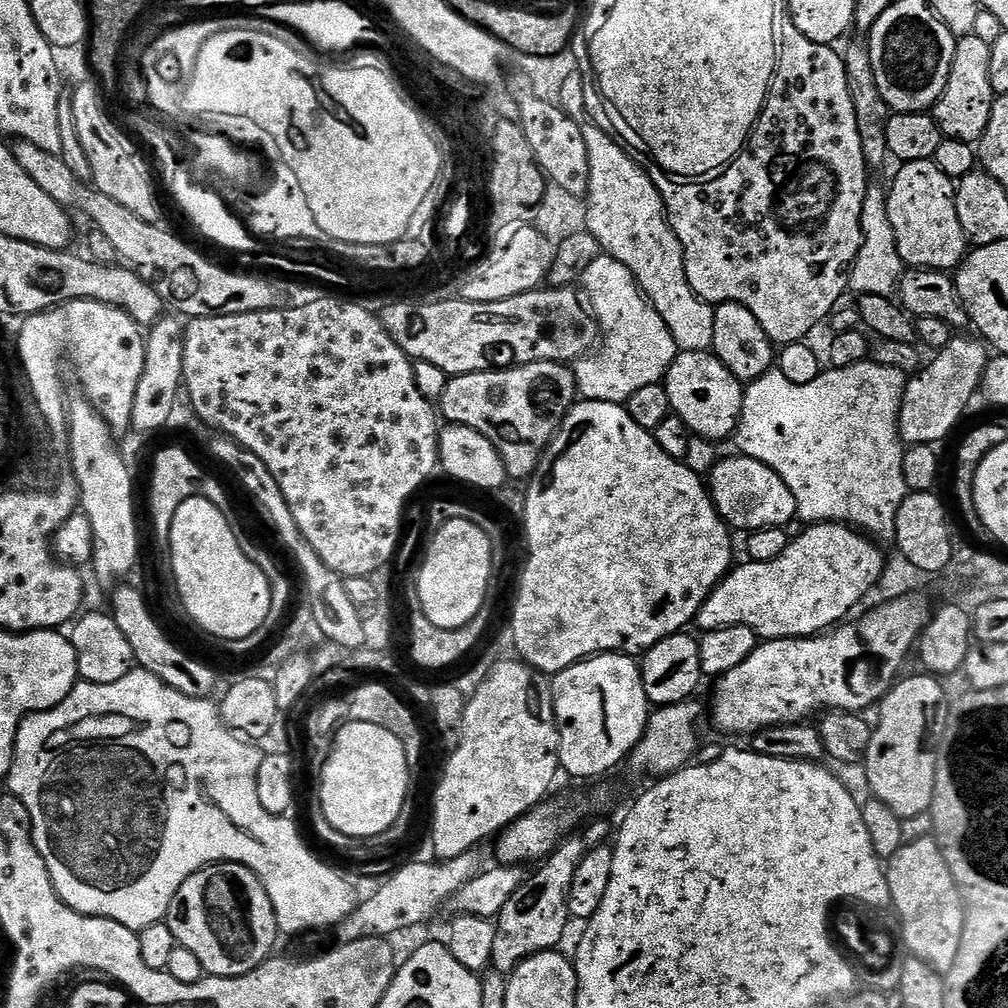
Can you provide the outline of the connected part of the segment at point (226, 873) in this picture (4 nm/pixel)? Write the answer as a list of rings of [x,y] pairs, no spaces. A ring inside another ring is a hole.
[[[210,864],[174,894],[166,917],[179,947],[192,951],[208,976],[241,976],[273,955],[278,929],[262,882],[241,864]]]

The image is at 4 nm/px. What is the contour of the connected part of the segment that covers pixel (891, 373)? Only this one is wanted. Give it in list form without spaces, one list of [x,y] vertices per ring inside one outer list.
[[[871,362],[846,366],[845,368],[829,367],[827,370],[821,371],[820,376],[815,380],[804,386],[794,385],[777,370],[762,374],[762,378],[751,381],[745,387],[742,414],[734,433],[735,451],[741,456],[749,456],[766,466],[770,466],[770,470],[774,470],[774,474],[778,474],[778,478],[782,478],[782,482],[786,482],[786,486],[790,486],[790,494],[794,494],[794,502],[796,503],[796,515],[801,521],[805,520],[803,522],[805,525],[811,526],[825,522],[846,524],[867,534],[873,541],[895,541],[898,510],[902,506],[904,497],[909,493],[906,478],[902,474],[902,458],[906,445],[900,438],[900,407],[904,397],[905,383],[906,373],[902,370],[898,370],[894,366],[882,366]]]

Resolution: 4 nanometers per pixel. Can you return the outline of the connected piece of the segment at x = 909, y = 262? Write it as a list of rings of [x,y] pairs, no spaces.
[[[935,159],[919,160],[899,165],[900,173],[892,180],[892,189],[886,192],[890,226],[894,226],[894,238],[898,254],[908,268],[937,268],[939,272],[948,272],[960,267],[966,255],[966,241],[962,222],[958,222],[956,205],[956,184],[935,162]]]

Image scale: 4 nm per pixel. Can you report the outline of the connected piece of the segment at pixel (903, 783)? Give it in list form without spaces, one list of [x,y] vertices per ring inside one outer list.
[[[919,675],[897,679],[880,701],[880,717],[874,720],[868,753],[862,761],[862,769],[872,787],[871,795],[886,802],[901,820],[929,811],[934,798],[936,753],[931,747],[924,748],[924,735],[928,732],[928,719],[944,700],[944,688],[937,677]]]

